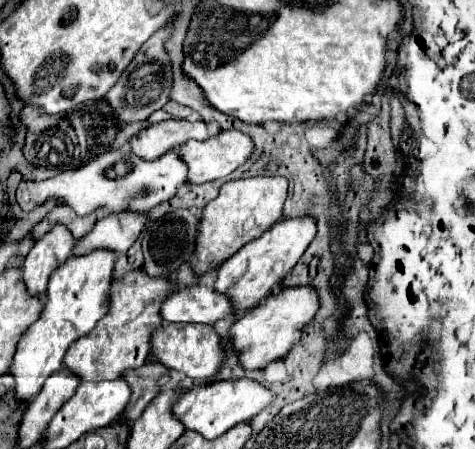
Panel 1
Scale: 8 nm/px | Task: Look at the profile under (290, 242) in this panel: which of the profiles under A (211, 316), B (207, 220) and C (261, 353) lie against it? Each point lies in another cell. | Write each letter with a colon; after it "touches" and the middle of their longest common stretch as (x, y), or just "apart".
A: touches (230, 298)
B: touches (250, 240)
C: touches (257, 304)

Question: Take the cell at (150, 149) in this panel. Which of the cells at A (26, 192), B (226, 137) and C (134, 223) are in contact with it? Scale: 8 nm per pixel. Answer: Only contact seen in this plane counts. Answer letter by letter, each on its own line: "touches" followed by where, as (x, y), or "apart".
A: touches (153, 158)
B: touches (192, 138)
C: apart

